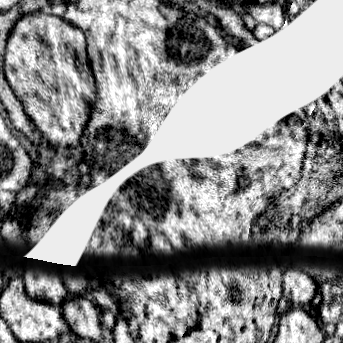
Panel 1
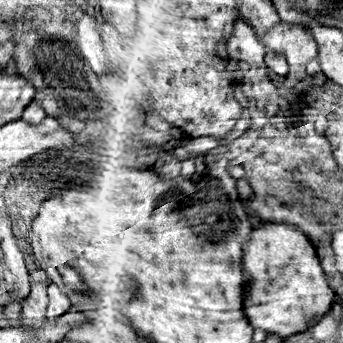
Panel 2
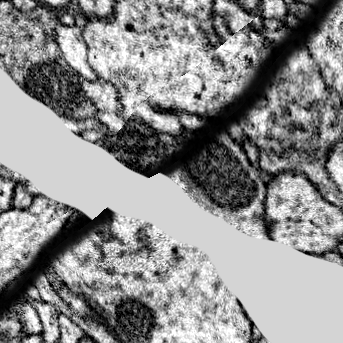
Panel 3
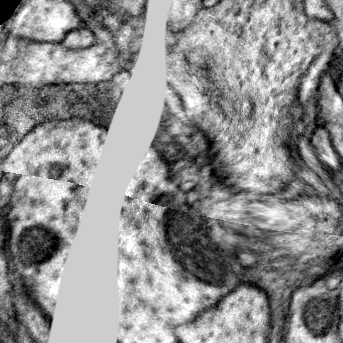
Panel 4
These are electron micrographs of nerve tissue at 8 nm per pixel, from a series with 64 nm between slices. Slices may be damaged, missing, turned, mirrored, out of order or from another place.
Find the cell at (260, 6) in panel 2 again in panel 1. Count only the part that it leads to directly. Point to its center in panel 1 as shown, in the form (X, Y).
(83, 316)

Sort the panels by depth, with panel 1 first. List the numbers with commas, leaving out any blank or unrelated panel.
1, 4, 3, 2

